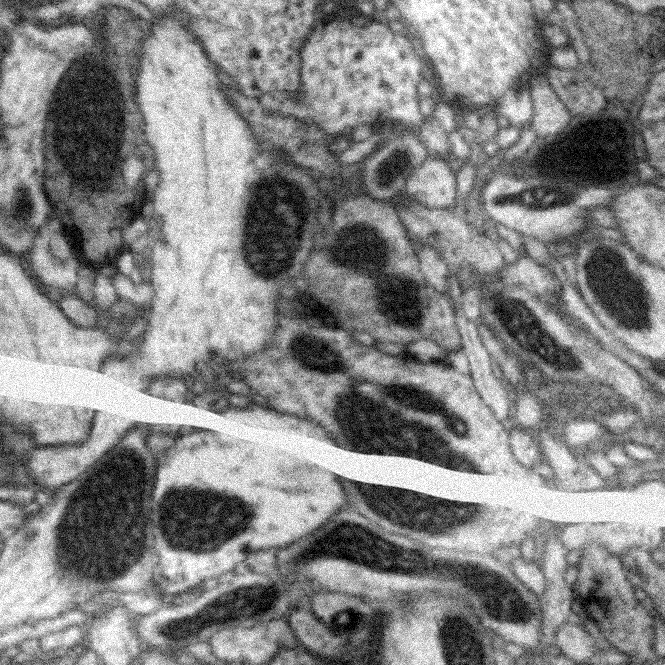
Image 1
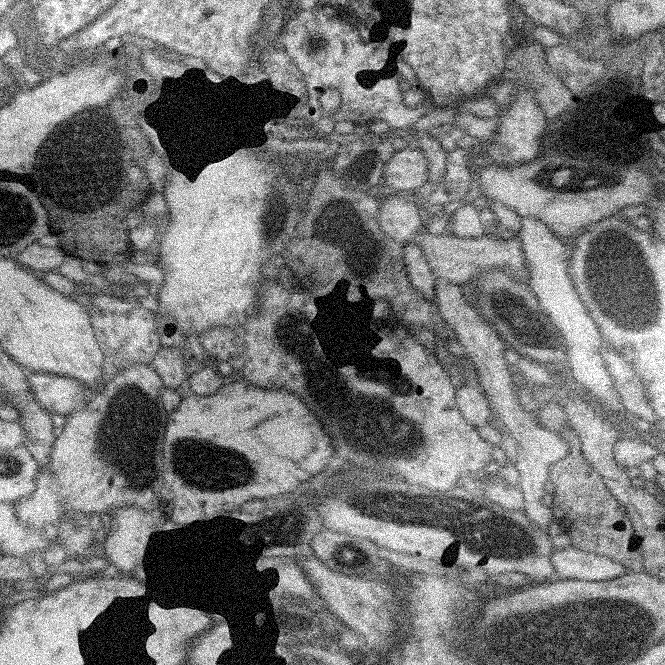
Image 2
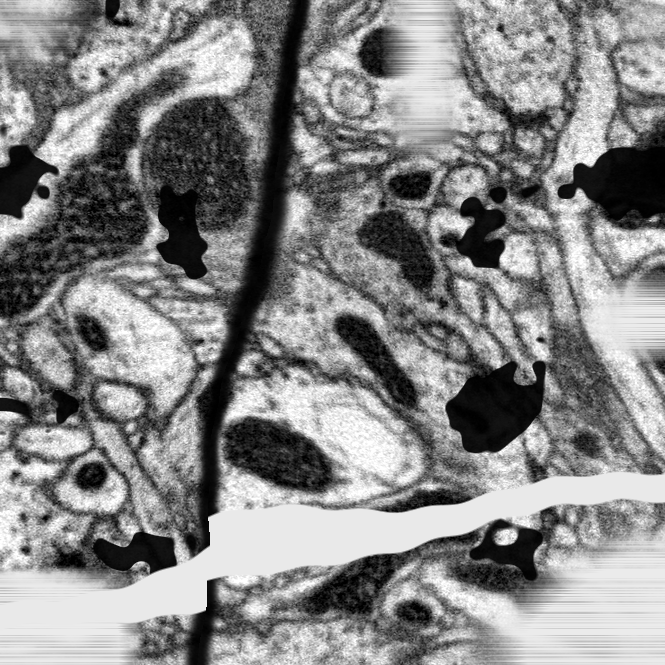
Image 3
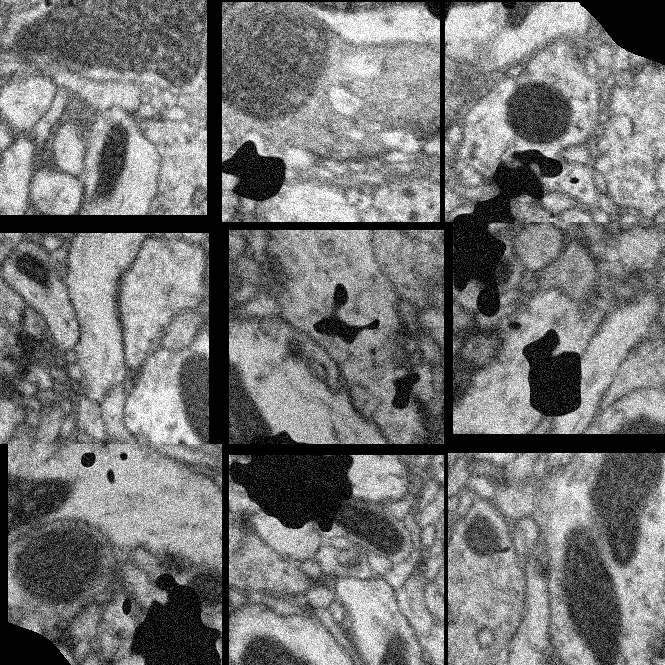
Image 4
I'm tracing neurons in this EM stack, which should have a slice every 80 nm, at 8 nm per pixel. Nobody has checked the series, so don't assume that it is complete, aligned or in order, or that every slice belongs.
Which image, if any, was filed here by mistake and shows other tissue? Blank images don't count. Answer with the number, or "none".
none

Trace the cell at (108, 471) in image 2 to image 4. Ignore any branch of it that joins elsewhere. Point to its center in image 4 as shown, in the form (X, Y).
(165, 276)

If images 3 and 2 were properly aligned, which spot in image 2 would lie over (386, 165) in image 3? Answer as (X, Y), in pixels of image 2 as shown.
(326, 156)

